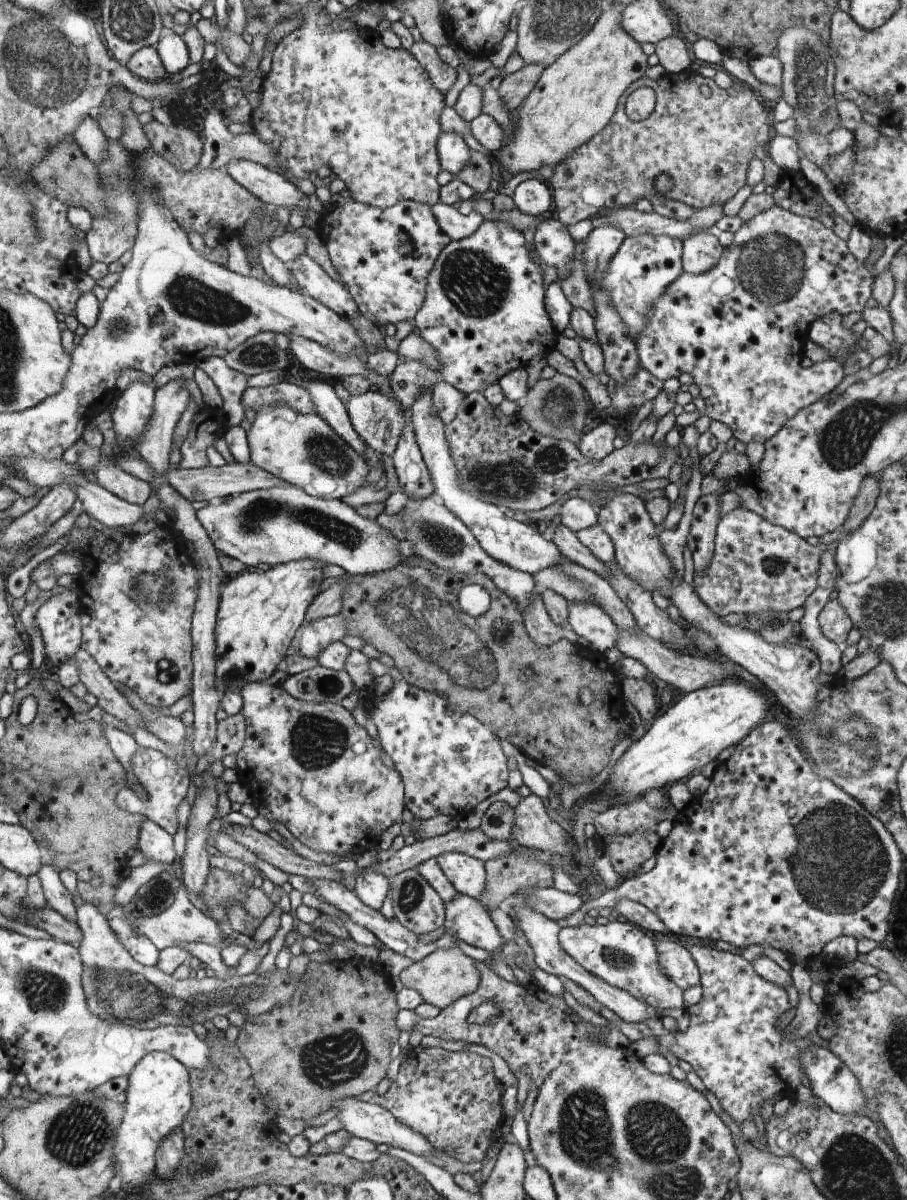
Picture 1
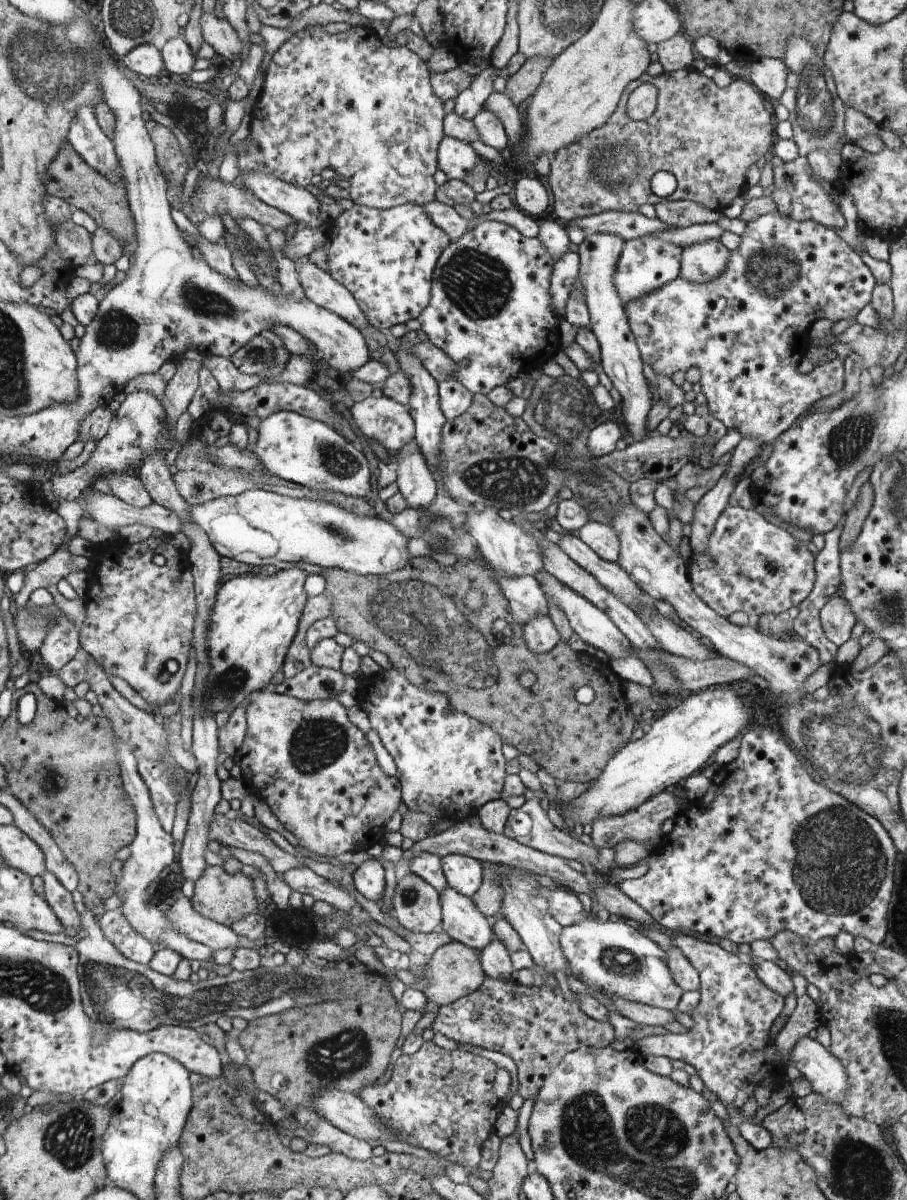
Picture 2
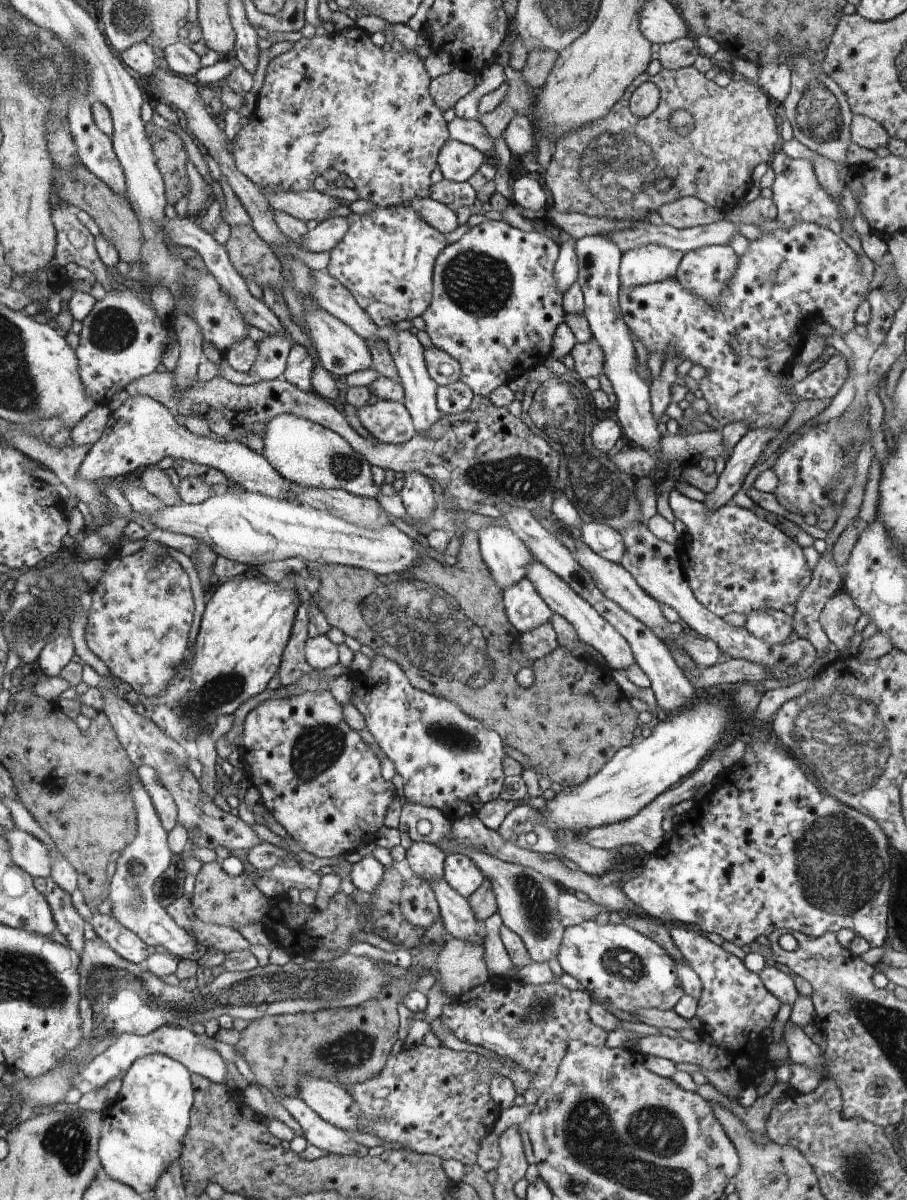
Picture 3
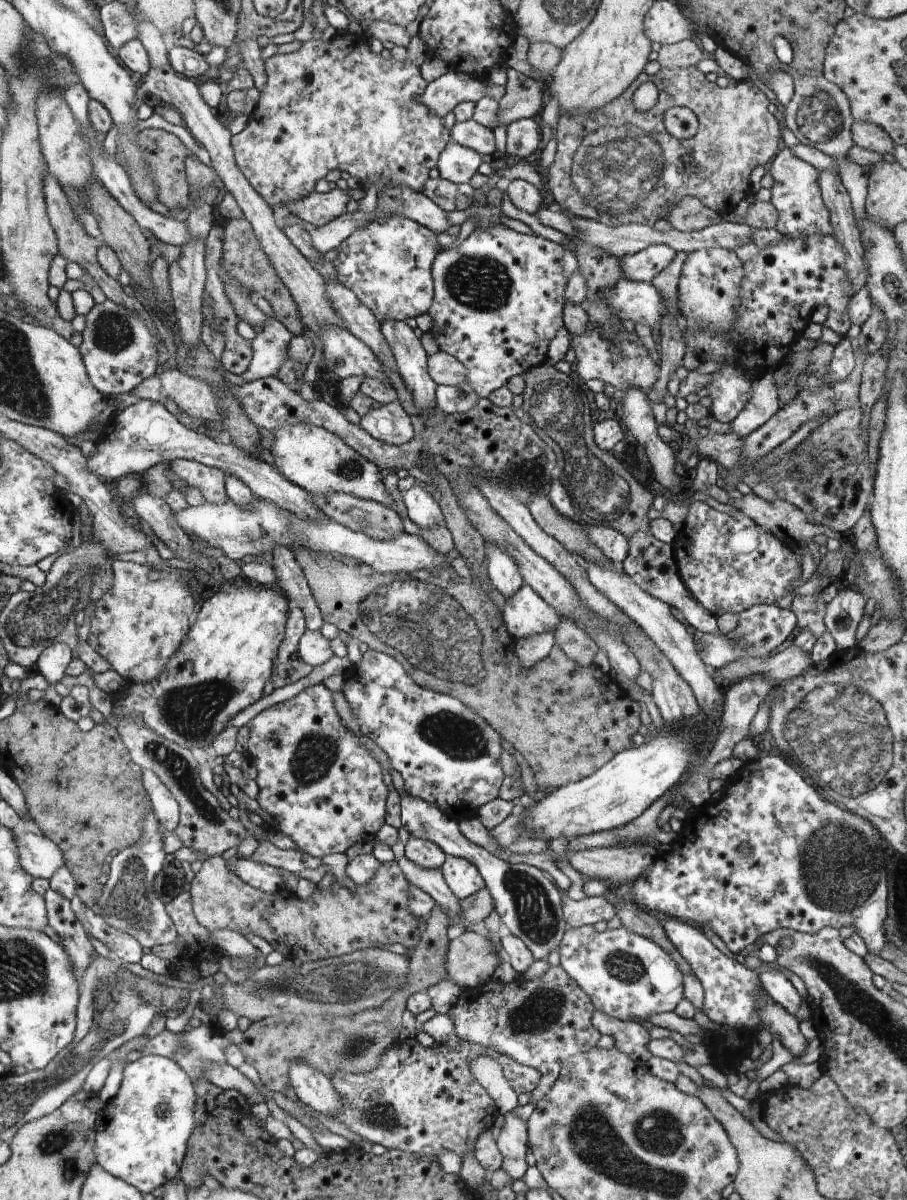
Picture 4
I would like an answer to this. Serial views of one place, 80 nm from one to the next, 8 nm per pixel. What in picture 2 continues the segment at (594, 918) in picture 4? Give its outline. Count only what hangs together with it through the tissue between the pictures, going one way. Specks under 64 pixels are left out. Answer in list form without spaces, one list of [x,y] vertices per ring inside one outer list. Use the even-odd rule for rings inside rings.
[[[554,888],[547,897],[548,912],[563,926],[567,927],[587,918],[578,895],[566,888]]]

